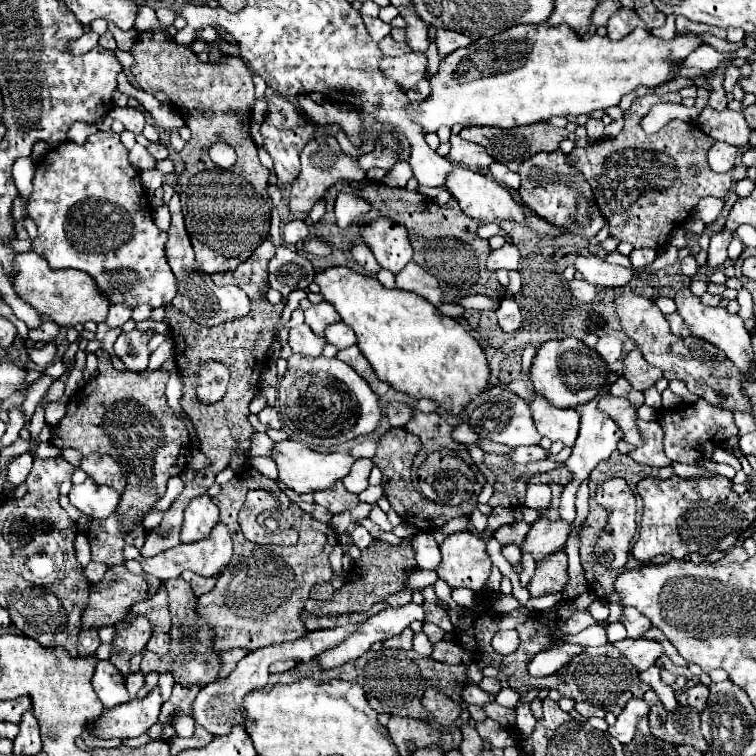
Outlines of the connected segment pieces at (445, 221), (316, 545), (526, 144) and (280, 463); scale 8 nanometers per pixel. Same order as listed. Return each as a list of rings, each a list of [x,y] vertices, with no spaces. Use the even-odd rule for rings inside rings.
[[[350,180],[336,182],[336,186],[332,186],[332,190],[328,190],[328,194],[326,194],[328,208],[326,208],[324,218],[314,224],[314,236],[320,238],[322,242],[326,242],[332,248],[338,248],[342,252],[350,252],[356,244],[364,244],[364,238],[360,234],[360,224],[354,224],[348,230],[340,230],[336,226],[334,200],[340,190],[358,194],[370,202],[372,208],[368,212],[368,218],[360,222],[362,226],[370,224],[370,220],[376,220],[382,216],[382,218],[400,222],[408,230],[408,238],[414,248],[414,262],[420,264],[432,276],[436,276],[440,288],[444,290],[444,302],[458,302],[460,298],[470,296],[470,294],[484,294],[484,296],[492,296],[492,298],[500,298],[504,294],[504,286],[498,282],[496,274],[486,270],[486,258],[492,248],[490,248],[488,240],[484,240],[476,234],[480,222],[462,214],[462,210],[454,202],[446,204],[446,206],[438,206],[436,202],[430,202],[430,200],[420,202],[420,192],[410,192],[406,188],[390,188],[390,186],[378,184],[374,180],[370,180],[366,188],[354,188]]]
[[[246,468],[238,472],[228,484],[222,486],[222,492],[212,498],[212,502],[220,510],[220,522],[224,522],[234,538],[234,554],[230,560],[230,570],[218,576],[212,592],[198,598],[196,612],[208,626],[212,626],[214,638],[212,648],[216,652],[224,652],[230,648],[246,648],[256,650],[262,646],[270,646],[276,642],[290,642],[302,636],[302,604],[308,600],[310,590],[316,584],[332,582],[332,568],[328,556],[338,546],[338,534],[332,526],[318,522],[312,514],[304,512],[296,506],[276,486],[274,480],[262,476],[254,468]],[[250,490],[270,490],[278,496],[280,509],[273,513],[281,515],[279,528],[294,528],[300,534],[296,546],[260,546],[248,542],[238,524],[238,512],[246,500]]]
[[[538,122],[538,124],[532,124],[532,126],[520,126],[520,128],[512,128],[512,130],[478,126],[478,128],[464,128],[460,132],[460,138],[484,146],[488,150],[488,154],[496,162],[504,164],[512,172],[518,172],[518,168],[522,166],[522,162],[528,160],[532,154],[538,154],[538,152],[556,152],[558,146],[560,146],[560,142],[566,136],[568,136],[566,128],[556,128],[556,126],[548,124],[548,122]]]
[[[296,440],[278,442],[274,444],[274,448],[278,452],[274,458],[280,472],[278,480],[282,480],[288,488],[292,488],[298,494],[316,492],[316,490],[324,490],[326,486],[332,486],[336,480],[342,480],[344,476],[348,476],[352,464],[356,462],[356,458],[350,452],[316,452]]]

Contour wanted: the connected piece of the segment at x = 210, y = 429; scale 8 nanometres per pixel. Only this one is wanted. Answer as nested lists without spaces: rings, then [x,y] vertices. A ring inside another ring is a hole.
[[[262,242],[260,248],[244,262],[240,264],[234,272],[228,272],[230,278],[224,278],[220,286],[224,284],[236,284],[240,286],[250,302],[252,302],[252,310],[248,316],[236,320],[236,322],[224,322],[222,326],[200,326],[198,322],[194,322],[192,318],[188,318],[184,312],[176,312],[176,308],[172,304],[166,306],[166,320],[170,324],[172,330],[172,338],[174,338],[174,358],[176,358],[176,366],[178,372],[184,380],[184,396],[182,396],[182,406],[186,410],[186,414],[192,418],[196,432],[198,432],[198,442],[200,442],[200,450],[206,454],[208,458],[208,466],[198,470],[194,480],[184,484],[182,494],[172,502],[172,506],[164,512],[164,518],[160,522],[160,534],[166,534],[174,528],[182,526],[182,512],[190,498],[204,494],[212,484],[218,472],[222,472],[234,454],[242,454],[242,456],[250,456],[250,438],[256,434],[256,430],[250,426],[248,422],[248,404],[250,400],[256,396],[258,392],[258,380],[260,380],[260,372],[264,370],[266,362],[268,362],[268,348],[272,344],[274,338],[274,324],[280,318],[280,312],[284,308],[284,304],[270,304],[266,297],[269,289],[268,282],[268,263],[275,255],[276,248],[272,242]],[[208,360],[218,360],[222,364],[228,366],[230,370],[230,380],[227,391],[223,400],[223,404],[200,404],[198,396],[196,396],[196,388],[198,388],[198,370],[202,362]]]

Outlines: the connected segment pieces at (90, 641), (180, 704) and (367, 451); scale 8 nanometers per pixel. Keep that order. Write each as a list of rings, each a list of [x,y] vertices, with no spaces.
[[[84,630],[84,632],[80,632],[80,636],[78,636],[78,654],[80,656],[92,656],[98,646],[100,646],[98,630]]]
[[[174,684],[174,690],[172,690],[172,696],[170,696],[170,702],[174,704],[174,708],[180,708],[184,712],[190,714],[190,706],[198,694],[200,686],[192,686],[192,688],[186,688],[186,686],[180,686],[180,684]]]
[[[366,438],[364,442],[358,442],[358,444],[354,444],[354,448],[352,448],[352,454],[356,456],[356,458],[362,458],[362,456],[366,456],[366,458],[372,458],[374,454],[376,454],[376,450],[378,450],[378,438]]]

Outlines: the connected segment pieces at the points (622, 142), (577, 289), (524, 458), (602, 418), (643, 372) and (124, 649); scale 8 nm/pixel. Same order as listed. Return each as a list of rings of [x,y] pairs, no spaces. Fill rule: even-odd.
[[[668,92],[664,96],[636,98],[632,106],[624,112],[626,124],[616,138],[600,140],[588,148],[574,148],[566,156],[568,164],[580,170],[592,186],[594,200],[606,218],[610,236],[620,242],[628,242],[634,248],[646,246],[654,250],[666,246],[670,232],[692,214],[692,210],[704,196],[726,198],[732,182],[738,182],[740,172],[740,164],[724,174],[716,174],[708,166],[706,152],[714,140],[708,138],[696,124],[684,120],[670,120],[656,134],[646,134],[640,126],[640,120],[658,102],[680,104],[682,96],[680,92]],[[642,146],[648,152],[646,166],[642,166]],[[692,168],[696,168],[698,174],[692,174]]]
[[[572,280],[570,290],[572,290],[574,298],[578,298],[580,302],[592,302],[596,298],[596,294],[598,294],[598,288],[588,284],[586,280]]]
[[[516,446],[516,448],[512,448],[506,456],[508,456],[512,462],[528,464],[528,462],[544,460],[546,454],[548,454],[548,452],[546,452],[542,446]]]
[[[606,388],[600,390],[600,396],[594,398],[592,402],[584,404],[584,406],[578,406],[578,412],[580,412],[580,432],[578,432],[578,438],[576,438],[576,444],[572,448],[572,456],[566,460],[566,466],[572,474],[572,480],[564,486],[564,492],[562,492],[562,498],[560,498],[560,518],[564,522],[574,522],[576,520],[576,492],[580,488],[580,484],[590,476],[590,472],[596,468],[596,464],[600,460],[608,460],[610,454],[616,450],[616,444],[620,442],[622,438],[622,430],[612,422],[612,418],[604,412],[600,412],[596,408],[598,400],[606,394]]]
[[[634,348],[632,352],[626,354],[624,358],[624,372],[622,376],[636,388],[636,390],[646,390],[650,386],[654,386],[656,380],[662,378],[662,372],[654,366],[650,366],[642,352],[638,348]]]
[[[130,614],[118,622],[116,626],[116,638],[114,638],[114,648],[116,648],[116,656],[112,656],[110,660],[114,662],[114,666],[126,676],[128,674],[128,662],[134,654],[138,654],[148,638],[150,638],[150,622],[146,616],[134,616],[130,618]]]

